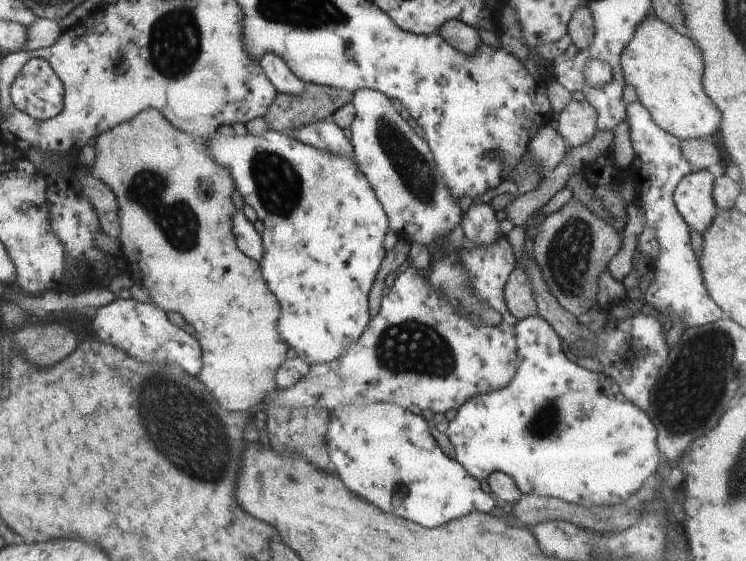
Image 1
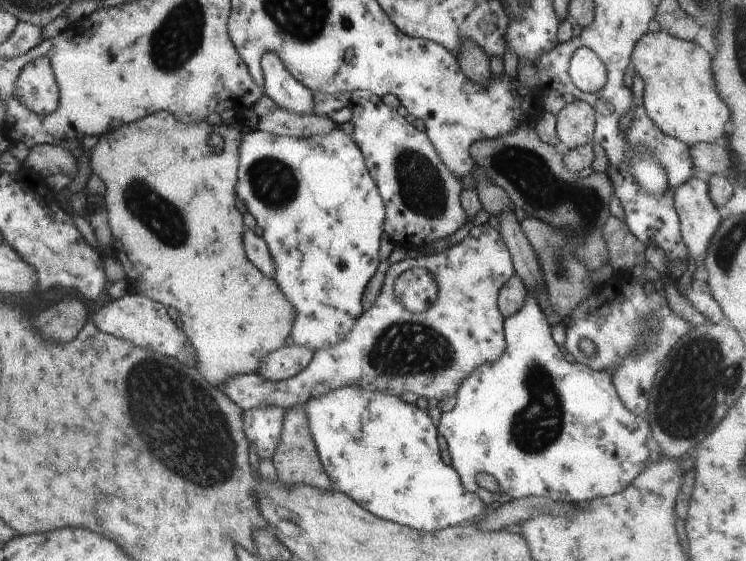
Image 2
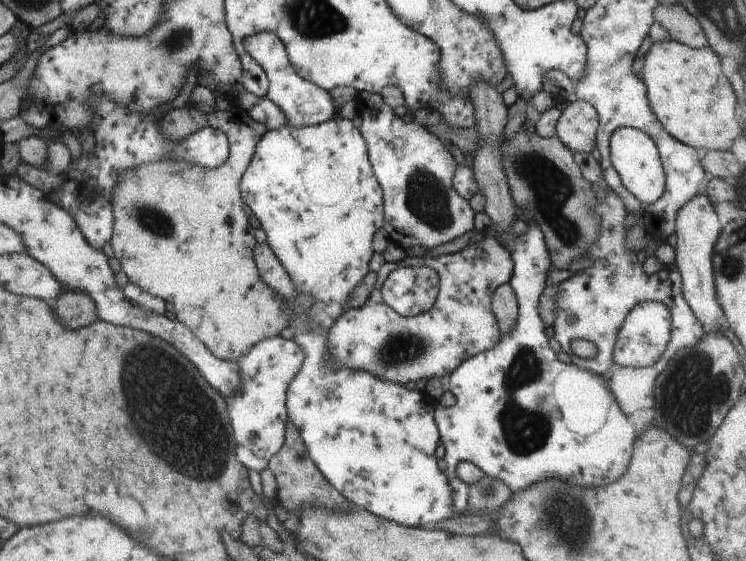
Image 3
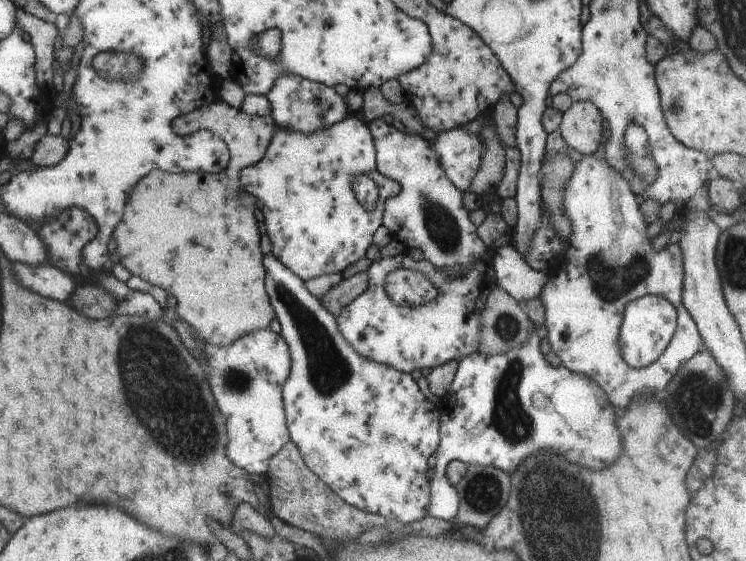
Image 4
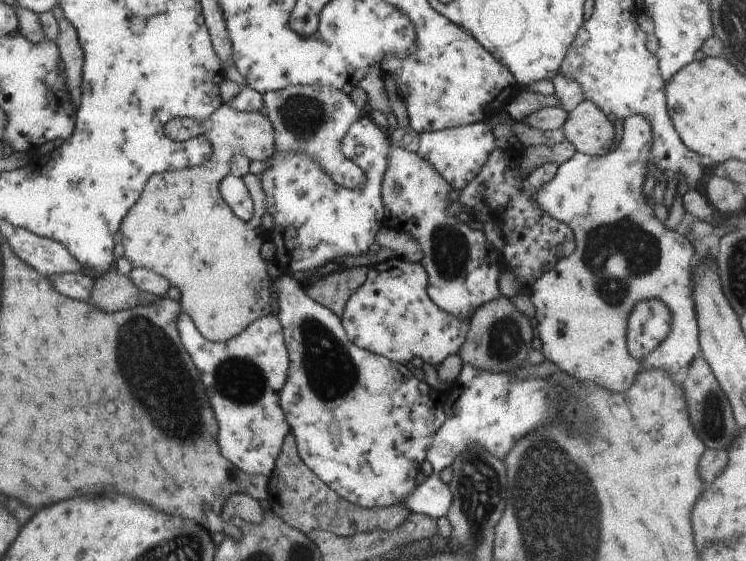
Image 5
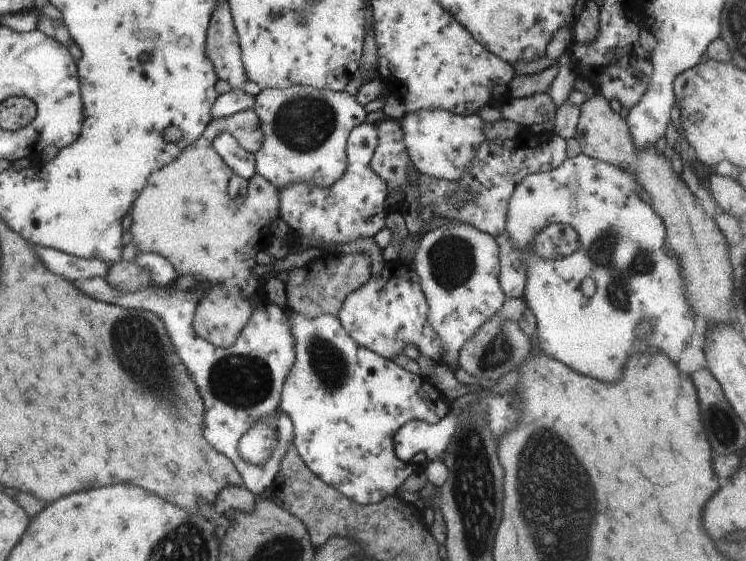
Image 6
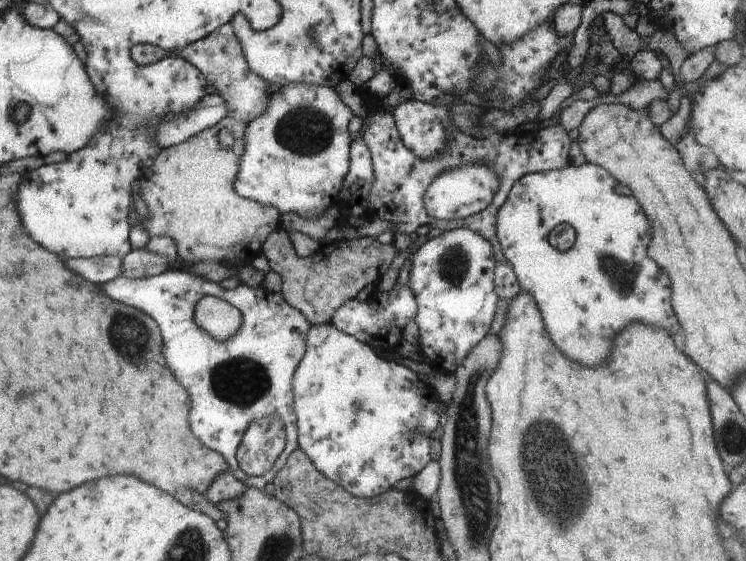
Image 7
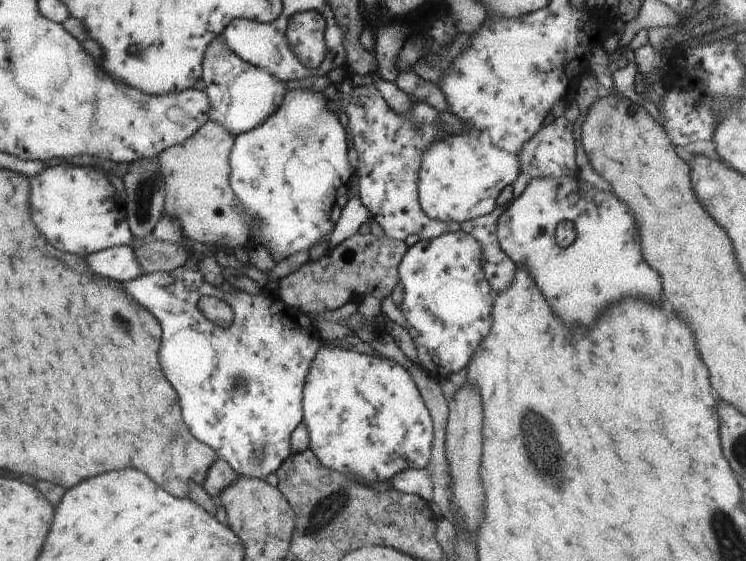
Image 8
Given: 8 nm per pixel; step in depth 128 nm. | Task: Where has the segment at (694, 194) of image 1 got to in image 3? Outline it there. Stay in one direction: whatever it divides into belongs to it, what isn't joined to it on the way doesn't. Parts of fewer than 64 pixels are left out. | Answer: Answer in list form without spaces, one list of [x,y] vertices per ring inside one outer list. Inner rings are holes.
[[[697,193],[686,204],[681,206],[675,218],[675,233],[677,236],[677,247],[675,263],[681,274],[683,282],[683,295],[701,322],[705,332],[723,333],[721,330],[721,318],[724,317],[722,307],[719,305],[715,278],[712,266],[712,254],[723,224],[718,218],[714,205],[709,201],[707,195]]]

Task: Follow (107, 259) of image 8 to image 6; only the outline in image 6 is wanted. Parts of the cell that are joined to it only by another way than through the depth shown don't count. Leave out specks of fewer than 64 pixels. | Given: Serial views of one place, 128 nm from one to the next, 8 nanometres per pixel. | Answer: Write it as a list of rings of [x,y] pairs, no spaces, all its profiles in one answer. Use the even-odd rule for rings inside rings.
[[[32,244],[32,250],[36,250],[38,258],[42,258],[44,266],[52,270],[52,274],[62,276],[66,280],[84,280],[84,278],[100,278],[107,275],[110,264],[98,259],[83,259],[63,253],[53,248],[44,248],[38,244]]]

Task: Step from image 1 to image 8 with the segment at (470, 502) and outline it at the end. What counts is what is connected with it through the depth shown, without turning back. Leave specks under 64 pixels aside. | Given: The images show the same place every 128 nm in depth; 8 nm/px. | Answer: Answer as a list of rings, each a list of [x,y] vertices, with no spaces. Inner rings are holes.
[[[321,338],[321,345],[315,354],[314,360],[308,369],[308,376],[304,382],[304,394],[302,394],[303,422],[310,437],[308,449],[327,468],[346,477],[352,478],[359,485],[368,487],[369,482],[386,482],[396,474],[408,469],[426,469],[431,459],[431,448],[433,443],[433,420],[426,408],[424,399],[416,386],[411,374],[399,363],[388,357],[366,355],[351,350],[343,349],[339,345],[330,343],[330,340]]]

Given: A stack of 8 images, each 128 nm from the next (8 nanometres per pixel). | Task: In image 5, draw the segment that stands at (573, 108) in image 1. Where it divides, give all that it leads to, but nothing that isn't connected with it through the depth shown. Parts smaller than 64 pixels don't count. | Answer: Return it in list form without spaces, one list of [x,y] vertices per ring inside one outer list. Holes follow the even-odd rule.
[[[584,100],[574,107],[564,127],[564,136],[577,153],[587,156],[604,156],[618,142],[621,130],[612,123],[594,102]]]

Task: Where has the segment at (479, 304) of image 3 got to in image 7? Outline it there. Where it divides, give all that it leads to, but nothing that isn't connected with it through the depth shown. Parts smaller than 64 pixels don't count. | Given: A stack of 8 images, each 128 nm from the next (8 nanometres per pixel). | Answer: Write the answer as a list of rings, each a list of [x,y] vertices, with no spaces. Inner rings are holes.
[[[396,283],[390,292],[379,291],[376,298],[370,298],[366,302],[356,298],[348,300],[344,306],[340,306],[336,310],[330,324],[338,328],[340,332],[345,332],[360,342],[369,344],[376,352],[389,352],[398,348],[403,339],[404,324],[408,320],[414,320],[416,312],[418,312],[418,304],[416,304],[416,298],[414,298],[410,286]]]

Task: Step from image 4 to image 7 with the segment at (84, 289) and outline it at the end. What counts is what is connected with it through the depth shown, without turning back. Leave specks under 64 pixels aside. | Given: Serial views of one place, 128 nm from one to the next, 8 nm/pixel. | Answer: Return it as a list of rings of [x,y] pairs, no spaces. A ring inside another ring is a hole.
[[[146,248],[132,250],[122,258],[122,277],[130,279],[146,278],[163,274],[170,269],[168,260],[160,254],[148,252]]]

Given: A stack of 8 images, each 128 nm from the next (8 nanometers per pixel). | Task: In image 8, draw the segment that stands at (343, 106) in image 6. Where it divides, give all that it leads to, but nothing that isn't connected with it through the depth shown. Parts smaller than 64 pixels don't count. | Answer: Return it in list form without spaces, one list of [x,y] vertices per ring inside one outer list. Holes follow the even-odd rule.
[[[307,89],[292,90],[286,93],[283,102],[280,107],[268,120],[261,123],[257,128],[250,130],[249,132],[236,135],[234,138],[234,144],[232,144],[232,150],[228,156],[228,166],[230,166],[230,178],[228,178],[228,184],[236,196],[236,202],[240,202],[240,212],[244,212],[244,216],[248,216],[248,230],[250,234],[256,238],[258,245],[268,248],[272,254],[276,254],[279,259],[286,259],[296,252],[304,250],[312,250],[314,244],[322,244],[330,238],[338,218],[342,214],[343,207],[349,200],[349,183],[353,176],[353,171],[348,160],[349,147],[348,140],[346,140],[346,132],[341,124],[339,111],[334,109],[332,112],[328,110],[328,100],[320,94],[320,92],[310,92]]]

